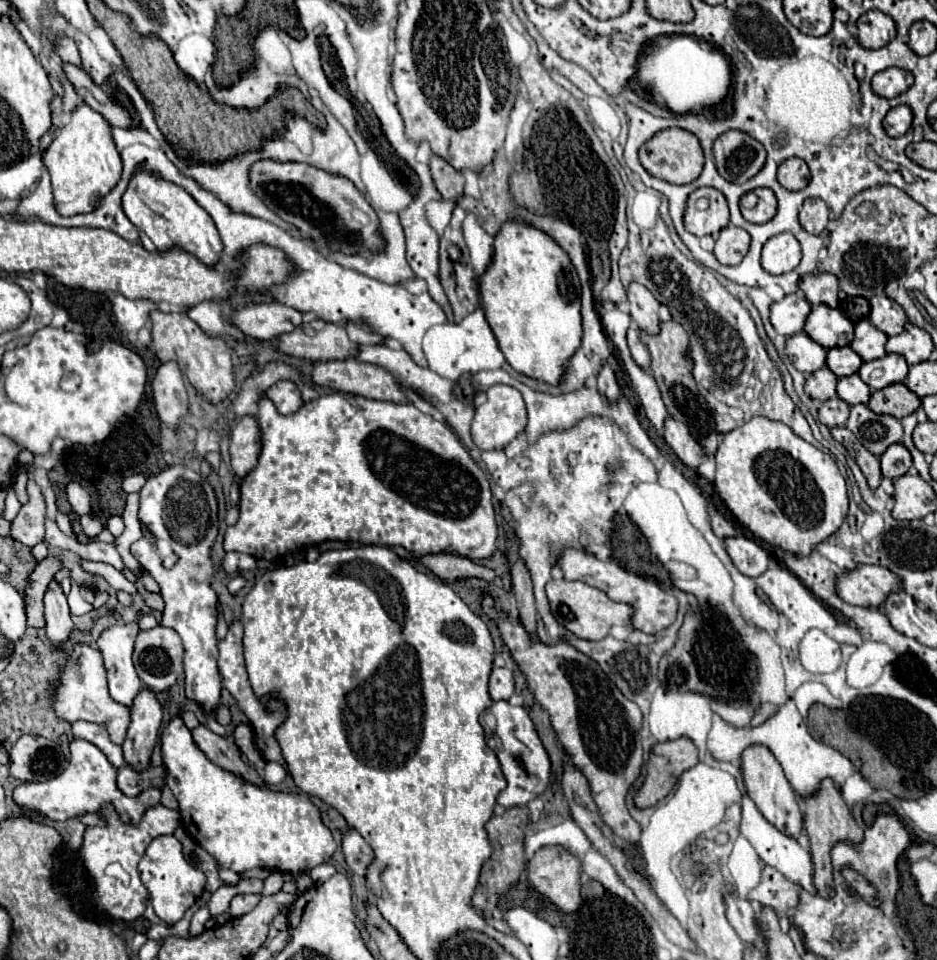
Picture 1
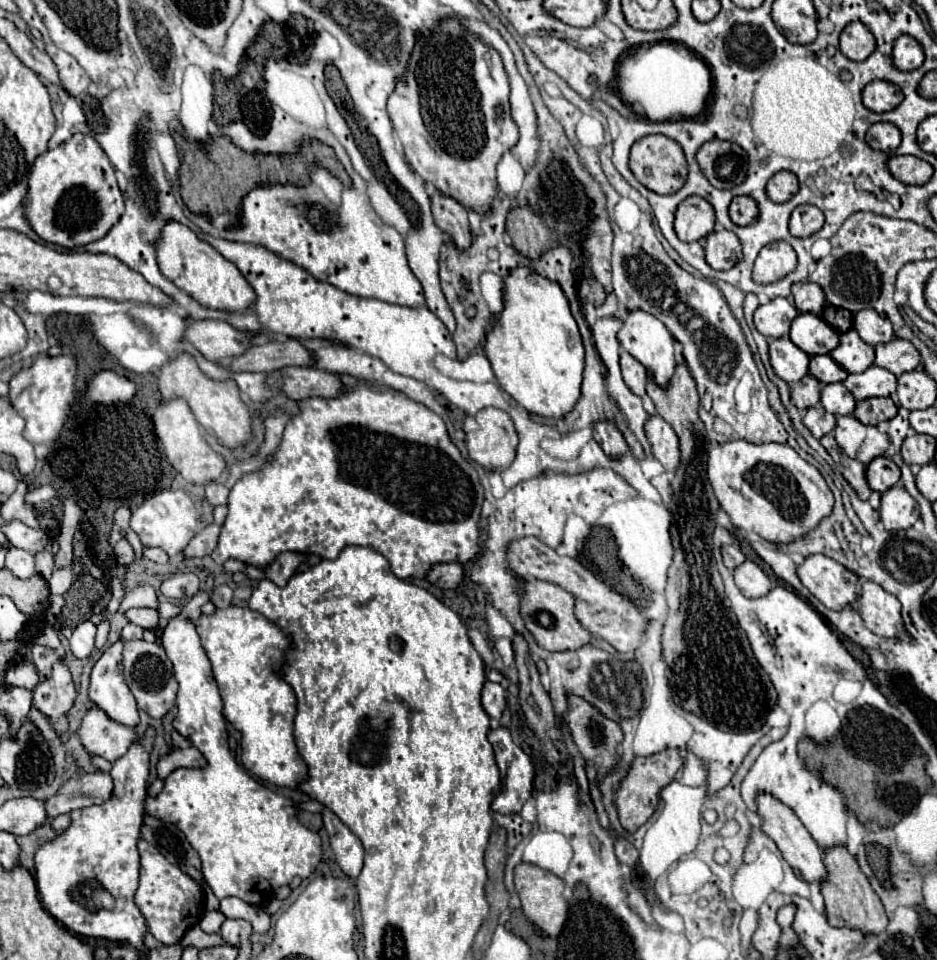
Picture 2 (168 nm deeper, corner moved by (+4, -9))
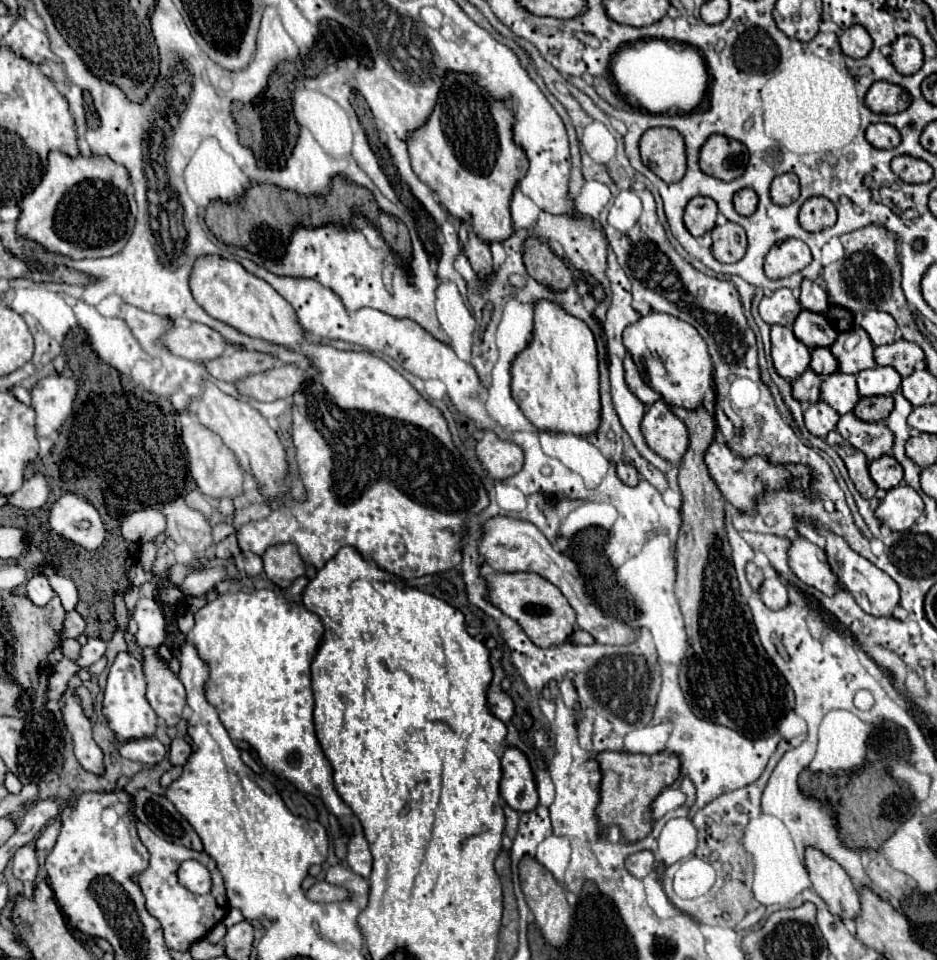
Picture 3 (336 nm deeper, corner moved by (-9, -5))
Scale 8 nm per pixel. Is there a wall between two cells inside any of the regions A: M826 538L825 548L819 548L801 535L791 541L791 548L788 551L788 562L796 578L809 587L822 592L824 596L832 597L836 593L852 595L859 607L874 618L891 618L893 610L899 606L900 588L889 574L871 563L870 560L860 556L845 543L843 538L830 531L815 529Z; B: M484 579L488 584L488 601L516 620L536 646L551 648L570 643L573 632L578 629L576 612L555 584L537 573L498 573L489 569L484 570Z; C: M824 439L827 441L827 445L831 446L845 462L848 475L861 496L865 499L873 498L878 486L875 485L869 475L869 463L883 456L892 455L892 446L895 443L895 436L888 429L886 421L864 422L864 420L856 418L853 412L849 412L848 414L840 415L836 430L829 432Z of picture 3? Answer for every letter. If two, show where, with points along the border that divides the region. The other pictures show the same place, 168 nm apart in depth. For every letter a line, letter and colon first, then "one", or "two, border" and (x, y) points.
A: two, border (824, 548), (823, 551), (826, 554), (827, 563), (838, 579), (843, 591)
B: one
C: two, border (835, 431), (838, 431), (869, 461)

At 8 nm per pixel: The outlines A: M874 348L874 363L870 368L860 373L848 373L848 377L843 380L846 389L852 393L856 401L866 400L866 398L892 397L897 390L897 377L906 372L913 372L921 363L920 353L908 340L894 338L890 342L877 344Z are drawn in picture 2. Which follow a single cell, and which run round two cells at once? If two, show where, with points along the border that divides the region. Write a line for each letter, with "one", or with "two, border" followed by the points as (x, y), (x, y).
A: two, border (873, 365), (888, 369), (897, 376)

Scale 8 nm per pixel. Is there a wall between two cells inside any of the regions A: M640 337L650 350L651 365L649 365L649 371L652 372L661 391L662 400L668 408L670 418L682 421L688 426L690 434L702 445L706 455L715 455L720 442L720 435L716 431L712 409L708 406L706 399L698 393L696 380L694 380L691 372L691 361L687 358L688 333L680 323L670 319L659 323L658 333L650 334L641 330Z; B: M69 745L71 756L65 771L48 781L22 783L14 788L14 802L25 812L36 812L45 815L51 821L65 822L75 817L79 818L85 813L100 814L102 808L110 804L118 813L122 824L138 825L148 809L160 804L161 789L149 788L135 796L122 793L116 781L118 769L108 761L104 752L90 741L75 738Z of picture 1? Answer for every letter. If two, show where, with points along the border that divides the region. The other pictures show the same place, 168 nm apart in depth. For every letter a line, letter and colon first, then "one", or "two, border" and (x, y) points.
A: one
B: one

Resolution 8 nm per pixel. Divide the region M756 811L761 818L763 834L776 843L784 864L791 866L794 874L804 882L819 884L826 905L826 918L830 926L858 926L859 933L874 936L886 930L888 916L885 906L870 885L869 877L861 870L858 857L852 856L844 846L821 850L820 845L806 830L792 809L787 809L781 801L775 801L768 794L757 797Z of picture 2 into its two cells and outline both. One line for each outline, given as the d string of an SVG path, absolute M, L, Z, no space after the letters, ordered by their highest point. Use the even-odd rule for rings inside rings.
M760 794L757 797L756 811L761 818L763 834L776 843L782 854L784 864L791 866L794 874L801 881L808 882L809 885L822 885L822 882L827 880L826 866L823 861L824 851L821 850L817 841L814 841L802 822L799 822L798 817L795 817L794 811L787 809L787 806L783 805L781 801L775 801L775 798L768 794Z
M844 846L824 851L827 880L819 887L826 905L826 918L830 926L858 926L859 933L864 936L880 934L889 924L885 906L870 885L869 877L861 870L859 858L848 851Z

